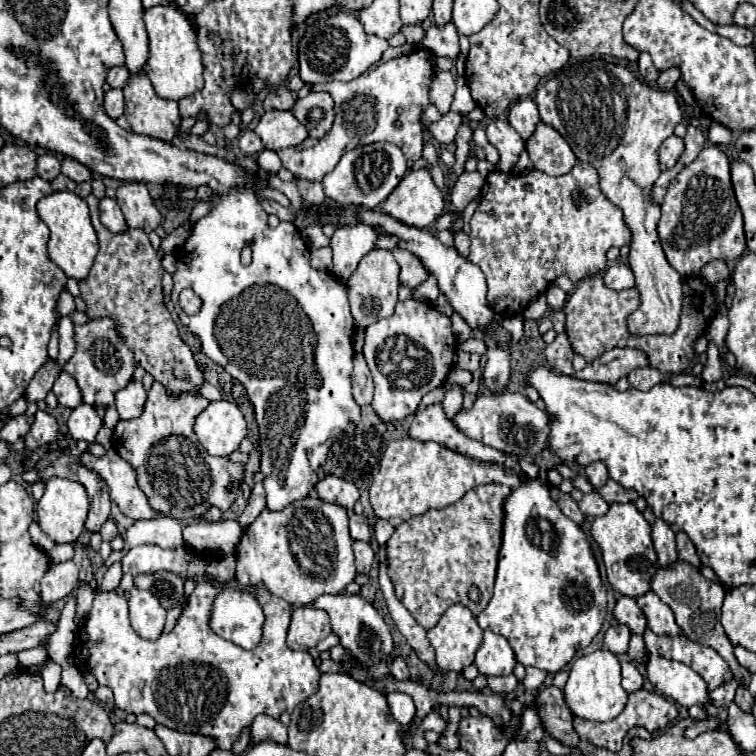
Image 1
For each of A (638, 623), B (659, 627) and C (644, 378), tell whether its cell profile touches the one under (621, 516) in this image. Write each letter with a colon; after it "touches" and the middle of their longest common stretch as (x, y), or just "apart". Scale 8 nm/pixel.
A: touches (628, 595)
B: touches (643, 594)
C: apart

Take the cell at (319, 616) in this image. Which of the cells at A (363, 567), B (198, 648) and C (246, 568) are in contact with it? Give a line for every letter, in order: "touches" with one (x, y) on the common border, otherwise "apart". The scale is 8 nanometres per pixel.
A: apart
B: touches (286, 635)
C: touches (302, 605)

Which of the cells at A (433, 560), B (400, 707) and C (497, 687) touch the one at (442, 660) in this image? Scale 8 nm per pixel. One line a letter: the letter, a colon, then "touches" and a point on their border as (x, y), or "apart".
A: touches (448, 607)
B: apart
C: apart

